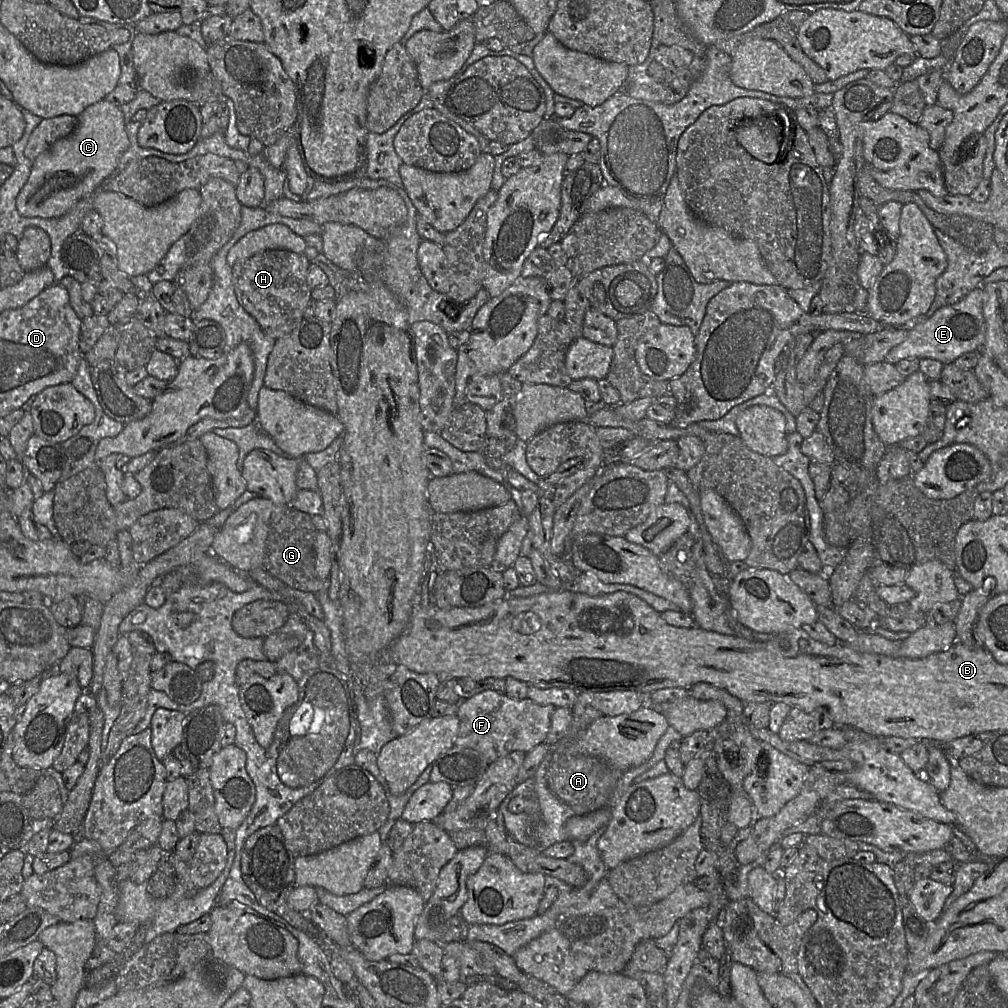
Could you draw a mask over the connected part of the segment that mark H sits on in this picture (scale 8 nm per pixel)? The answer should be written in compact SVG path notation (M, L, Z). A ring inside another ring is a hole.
M272 249L241 260L232 266L232 284L239 304L275 340L289 334L304 319L304 310L311 299L307 284L310 261L304 253Z

